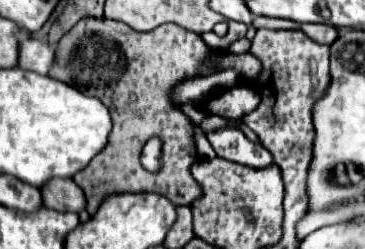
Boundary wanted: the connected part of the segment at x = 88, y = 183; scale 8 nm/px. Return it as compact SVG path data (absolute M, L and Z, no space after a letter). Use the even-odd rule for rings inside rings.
M84 18L80 20L56 46L56 60L50 70L50 76L66 82L74 88L78 88L86 96L94 96L102 100L112 114L112 134L108 140L108 146L84 168L74 176L74 182L84 190L86 194L86 210L90 216L94 216L104 202L106 196L112 194L122 194L122 192L156 192L172 200L174 204L190 206L196 198L202 196L200 184L190 174L190 168L194 164L194 156L200 156L196 150L196 140L194 140L194 122L172 102L172 92L176 86L180 86L184 80L194 80L210 74L218 74L222 70L234 68L238 78L252 78L260 74L260 60L252 56L250 52L246 54L214 54L206 42L202 40L200 34L188 32L186 28L180 28L178 24L162 24L150 32L136 32L130 26L124 26L124 22L116 20L106 20L106 18ZM158 134L162 138L162 170L158 174L152 174L142 168L140 164L140 152L146 140Z

